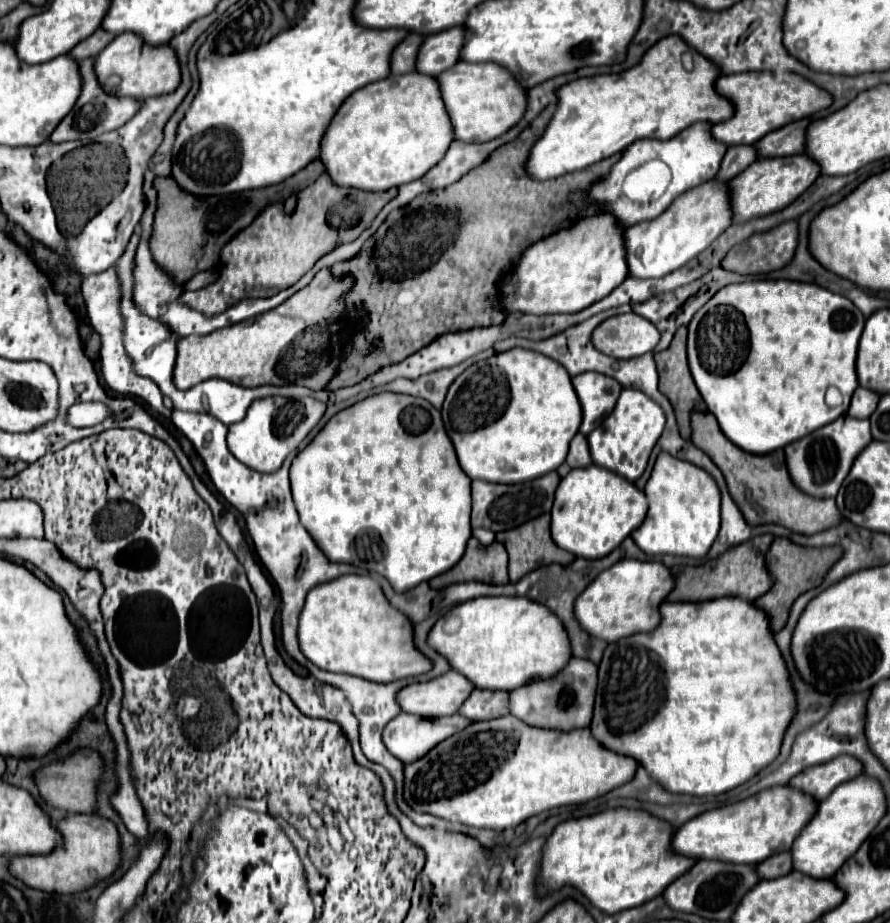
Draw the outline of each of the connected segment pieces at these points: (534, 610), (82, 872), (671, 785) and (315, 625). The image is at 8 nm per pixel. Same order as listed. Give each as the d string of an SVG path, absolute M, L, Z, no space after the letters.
M481 596L457 604L437 620L427 644L449 662L451 670L467 676L481 690L515 690L559 672L571 658L569 640L559 618L529 598Z
M65 814L55 824L61 834L61 844L49 854L15 856L9 860L9 872L23 884L57 894L73 894L91 888L105 876L111 876L119 866L119 832L115 824L99 814Z
M719 598L719 600L697 602L697 604L663 602L661 604L661 624L655 630L651 630L647 634L635 634L635 636L619 640L615 646L613 644L607 646L603 660L599 664L599 686L597 686L591 734L607 750L635 758L651 774L651 778L667 792L689 794L689 796L709 796L709 794L717 796L717 794L723 794L723 792L729 792L729 790L741 786L743 782L753 778L761 768L765 768L767 764L771 764L777 758L783 734L785 734L793 714L795 714L795 694L793 694L793 688L789 682L785 662L781 658L781 652L775 646L773 636L769 632L765 612L757 610L751 602L745 602L741 598Z
M347 574L309 590L303 612L299 616L299 648L305 654L305 658L321 670L351 674L371 682L395 682L431 670L431 662L413 646L411 622L385 600L381 586L369 576Z

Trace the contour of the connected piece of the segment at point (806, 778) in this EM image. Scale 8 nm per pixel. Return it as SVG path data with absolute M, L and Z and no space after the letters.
M839 756L839 758L833 758L831 762L803 770L803 774L797 774L795 778L791 778L787 786L813 796L815 802L821 802L839 784L851 778L857 778L861 772L863 772L863 766L859 764L859 760L851 756Z

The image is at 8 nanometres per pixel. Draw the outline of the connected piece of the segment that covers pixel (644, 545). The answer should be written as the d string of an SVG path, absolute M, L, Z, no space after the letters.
M667 452L657 456L651 478L645 486L649 512L645 522L631 534L635 544L651 556L671 554L703 558L719 534L719 488L715 480L699 466L677 460Z

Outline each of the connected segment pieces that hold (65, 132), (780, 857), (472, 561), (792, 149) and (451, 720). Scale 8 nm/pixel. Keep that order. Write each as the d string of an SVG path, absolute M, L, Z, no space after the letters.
M85 58L83 62L79 62L79 74L81 74L81 80L83 80L83 86L81 86L81 94L79 94L79 100L75 102L71 114L67 114L59 126L53 130L51 134L51 142L59 144L59 142L71 142L71 140L95 140L99 134L105 134L105 132L111 132L111 130L117 130L119 126L123 126L125 122L129 122L137 110L139 110L139 102L135 102L133 98L113 98L109 94L103 92L103 88L99 88L97 84L97 78L93 74L93 58Z
M781 852L775 854L767 860L763 860L761 864L755 866L755 872L759 874L761 880L773 880L773 878L781 878L791 870L791 854Z
M471 538L471 542L467 544L467 552L461 560L459 570L463 570L463 574L469 574L471 568L475 572L483 572L483 582L487 584L507 584L509 576L507 576L507 552L503 548L503 544L493 542L491 546L483 546L479 544L479 540Z
M797 120L791 122L773 134L763 136L759 142L755 142L755 150L759 150L759 158L777 158L777 156L795 156L801 154L805 146L805 128L809 120Z
M401 712L385 726L383 744L395 758L407 764L419 760L423 754L427 754L427 750L431 750L451 734L457 734L469 724L471 720L459 714L427 720Z

